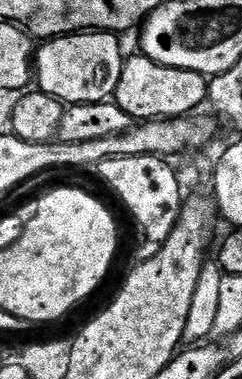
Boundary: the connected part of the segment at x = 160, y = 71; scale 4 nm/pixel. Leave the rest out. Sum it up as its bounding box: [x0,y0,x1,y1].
[116,55,209,122]

